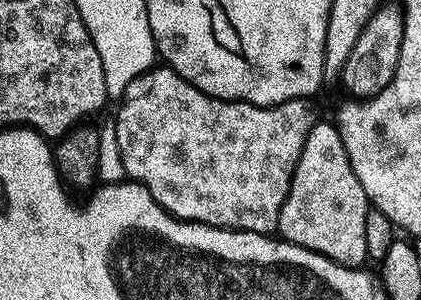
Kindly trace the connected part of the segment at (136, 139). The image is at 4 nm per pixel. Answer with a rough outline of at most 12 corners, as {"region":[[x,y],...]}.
{"region":[[130,85],[126,177],[181,222],[273,235],[306,100]]}

